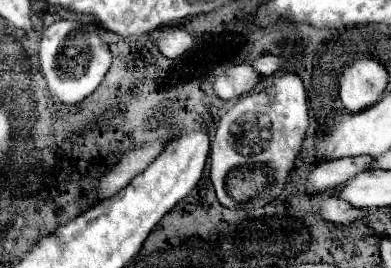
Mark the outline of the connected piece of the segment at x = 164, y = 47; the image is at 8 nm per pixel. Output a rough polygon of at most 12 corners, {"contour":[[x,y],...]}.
{"contour":[[178,27],[154,33],[160,53],[176,59],[190,51],[192,37]]}

